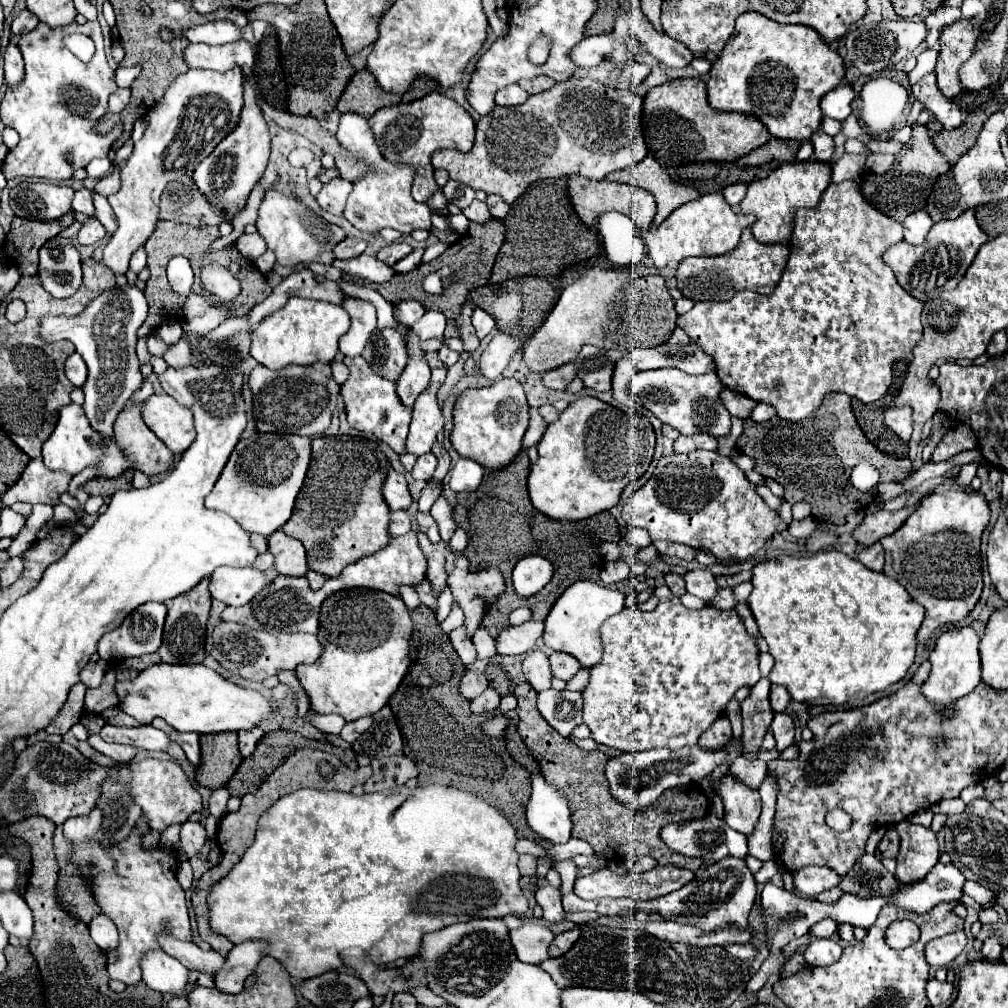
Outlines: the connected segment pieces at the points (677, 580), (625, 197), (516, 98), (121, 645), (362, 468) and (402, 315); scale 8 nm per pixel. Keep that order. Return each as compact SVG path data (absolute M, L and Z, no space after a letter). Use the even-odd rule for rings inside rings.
M667 572L665 574L665 584L669 586L669 590L675 594L675 596L683 596L685 594L685 582L683 582L683 576L677 574L677 572Z
M571 176L569 178L569 200L571 200L577 216L587 226L593 226L595 220L603 212L609 212L609 210L617 210L617 212L627 214L641 230L645 230L653 222L653 216L655 216L655 198L647 190L637 188L633 184L619 184L619 182L607 182L607 180L595 182L595 180L589 180L589 178Z
M511 84L511 86L505 86L505 88L497 90L495 104L499 104L499 106L517 106L517 104L525 102L527 98L529 98L529 94L519 84Z
M147 602L135 608L119 628L107 632L97 646L103 660L121 660L153 654L161 646L167 608L161 602Z
M321 436L313 440L313 454L305 484L295 500L293 516L283 524L283 532L291 538L297 538L307 550L307 566L325 578L337 578L341 570L359 558L371 556L373 552L389 544L389 506L383 500L381 486L387 472L387 458L381 452L377 442L351 436Z
M404 300L393 305L393 312L395 312L395 318L397 318L401 324L413 326L413 324L425 314L425 309L417 301Z

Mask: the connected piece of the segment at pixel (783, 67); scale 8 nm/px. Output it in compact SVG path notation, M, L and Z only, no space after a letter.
M745 12L737 18L733 36L727 40L723 52L713 62L707 82L707 94L709 94L709 104L717 110L745 112L759 118L767 126L773 138L805 142L821 126L823 120L819 108L821 98L829 90L837 88L843 78L845 78L843 58L813 28L803 24L787 26L781 22L773 22L761 14Z

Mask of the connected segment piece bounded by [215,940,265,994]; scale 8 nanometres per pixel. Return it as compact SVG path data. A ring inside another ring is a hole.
M249 940L233 946L227 954L223 968L215 974L215 986L225 994L239 994L243 990L243 982L257 968L257 962L265 956L265 942Z

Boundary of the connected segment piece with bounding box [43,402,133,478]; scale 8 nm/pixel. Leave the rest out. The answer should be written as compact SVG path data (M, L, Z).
M69 402L65 408L61 408L59 412L59 420L55 430L51 432L51 436L45 440L43 444L43 462L47 468L51 470L65 470L69 474L77 474L87 466L97 466L97 476L119 476L125 470L133 468L131 462L121 454L121 450L115 444L115 438L105 440L99 432L95 432L83 412L83 408L79 404Z

